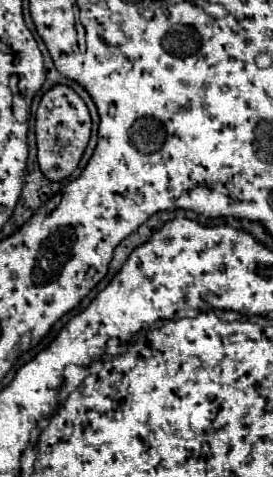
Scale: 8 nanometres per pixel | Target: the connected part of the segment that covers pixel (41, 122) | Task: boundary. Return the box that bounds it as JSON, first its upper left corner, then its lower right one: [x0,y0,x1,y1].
[35,85,91,181]

